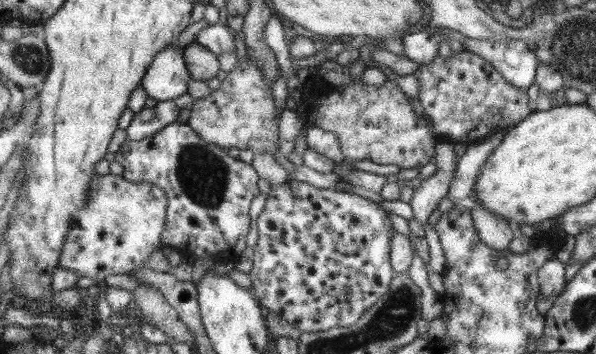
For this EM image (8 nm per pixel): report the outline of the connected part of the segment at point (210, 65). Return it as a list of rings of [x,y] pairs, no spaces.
[[[192,41],[183,48],[191,79],[206,82],[218,73],[218,59],[211,50]]]

